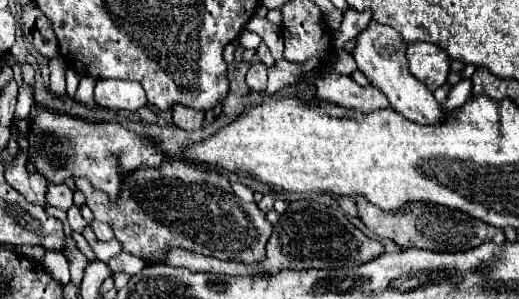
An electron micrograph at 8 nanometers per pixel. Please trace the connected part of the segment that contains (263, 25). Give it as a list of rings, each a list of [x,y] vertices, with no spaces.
[[[254,17],[254,19],[248,23],[248,31],[258,33],[258,35],[262,37],[262,41],[270,47],[272,57],[274,57],[276,61],[282,57],[282,35],[280,35],[280,25],[270,23],[268,19],[258,19],[258,17]]]

